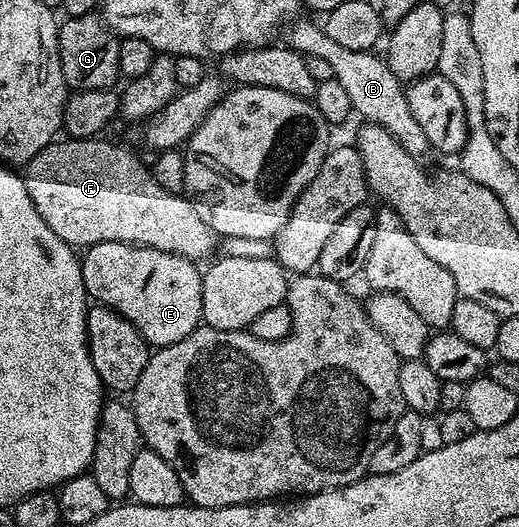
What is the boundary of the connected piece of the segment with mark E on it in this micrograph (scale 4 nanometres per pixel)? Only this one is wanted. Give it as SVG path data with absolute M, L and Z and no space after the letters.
M100 242L85 249L80 263L87 297L132 322L155 349L188 338L202 324L202 272L195 261L140 244Z

